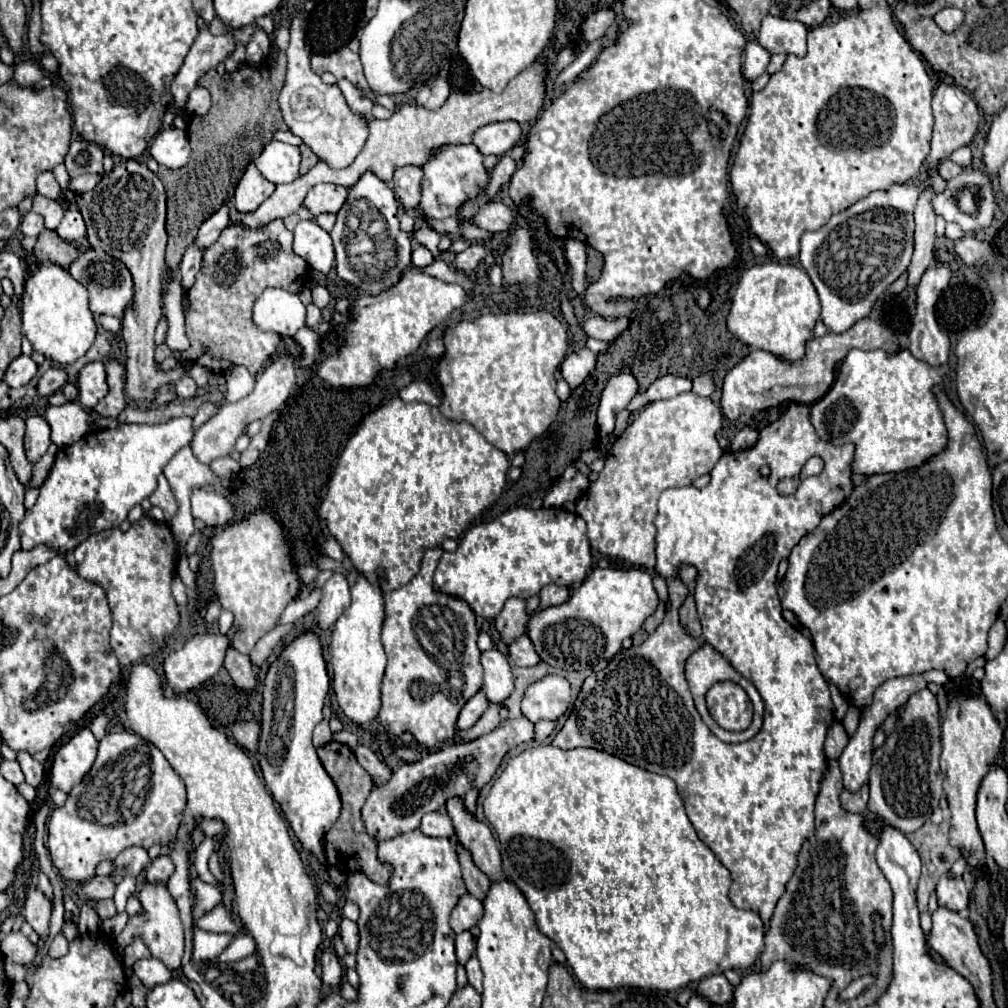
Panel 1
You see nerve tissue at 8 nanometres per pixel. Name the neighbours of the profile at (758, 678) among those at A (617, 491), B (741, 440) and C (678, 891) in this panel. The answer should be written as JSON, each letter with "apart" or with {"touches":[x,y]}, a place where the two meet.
{"A":{"touches":[655,518]},"B":{"touches":[750,447]},"C":{"touches":[686,814]}}

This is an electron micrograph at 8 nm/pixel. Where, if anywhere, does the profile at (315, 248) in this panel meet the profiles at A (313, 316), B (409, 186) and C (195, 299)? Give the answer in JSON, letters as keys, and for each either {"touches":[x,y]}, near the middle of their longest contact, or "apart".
{"A":"apart","B":"apart","C":{"touches":[297,254]}}

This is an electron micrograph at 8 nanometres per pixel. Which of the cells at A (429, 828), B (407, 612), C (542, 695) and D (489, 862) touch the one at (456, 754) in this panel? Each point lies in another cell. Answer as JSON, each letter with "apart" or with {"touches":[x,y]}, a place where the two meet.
{"A":{"touches":[428,813]},"B":{"touches":[441,743]},"C":{"touches":[527,718]},"D":{"touches":[447,799]}}

